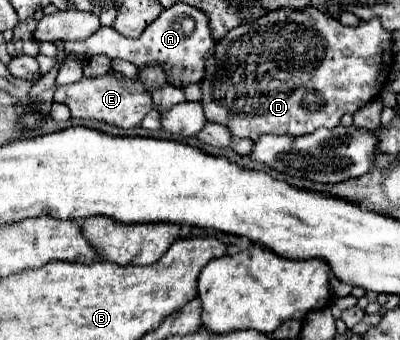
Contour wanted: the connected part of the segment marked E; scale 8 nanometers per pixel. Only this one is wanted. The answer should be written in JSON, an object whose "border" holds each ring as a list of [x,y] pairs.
{"border":[[[143,66],[139,68],[139,80],[131,80],[123,74],[117,74],[109,70],[103,76],[97,78],[81,78],[79,82],[57,86],[55,90],[55,102],[63,102],[69,106],[73,118],[87,118],[87,120],[101,120],[115,124],[119,128],[135,128],[141,124],[147,112],[151,112],[153,106],[153,90],[159,90],[167,84],[165,66]]]}

